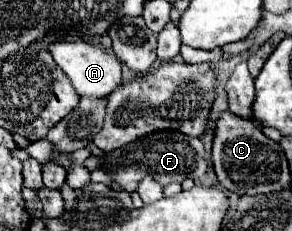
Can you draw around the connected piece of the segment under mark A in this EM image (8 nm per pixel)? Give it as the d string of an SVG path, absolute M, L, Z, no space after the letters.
M76 38L76 40L58 40L50 44L50 52L54 56L54 60L58 62L58 66L64 70L64 74L70 78L74 90L80 96L94 96L94 98L106 98L110 96L120 84L120 60L106 52L102 46L86 42L84 38Z

